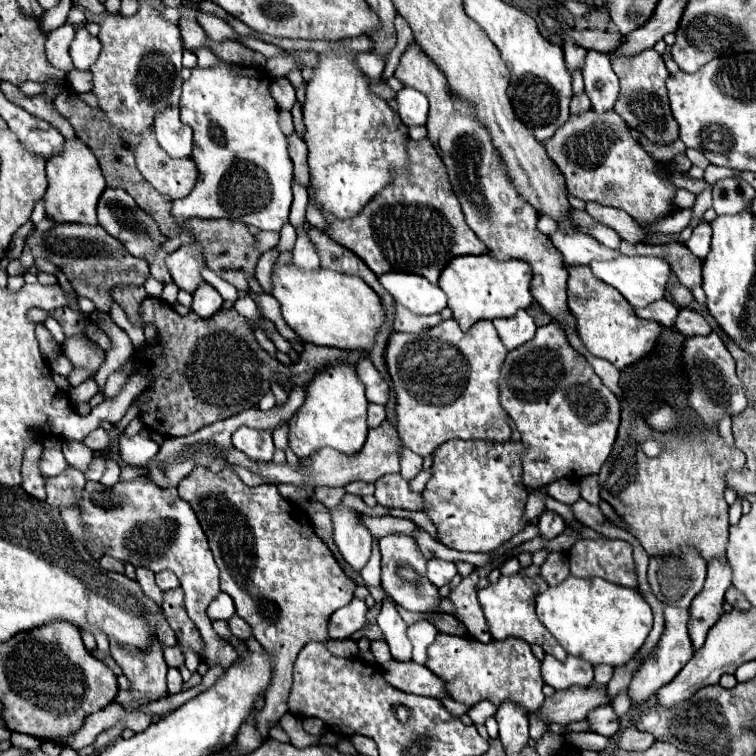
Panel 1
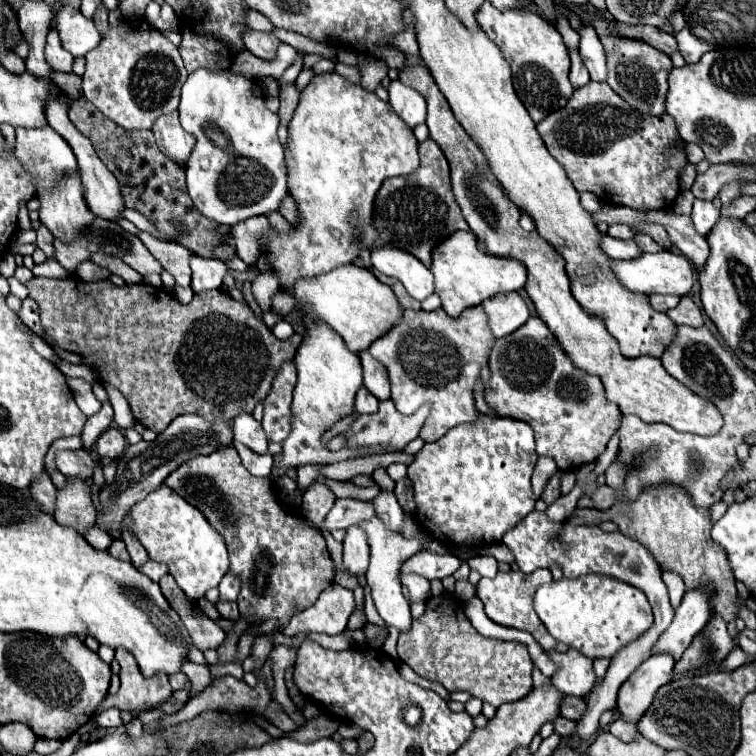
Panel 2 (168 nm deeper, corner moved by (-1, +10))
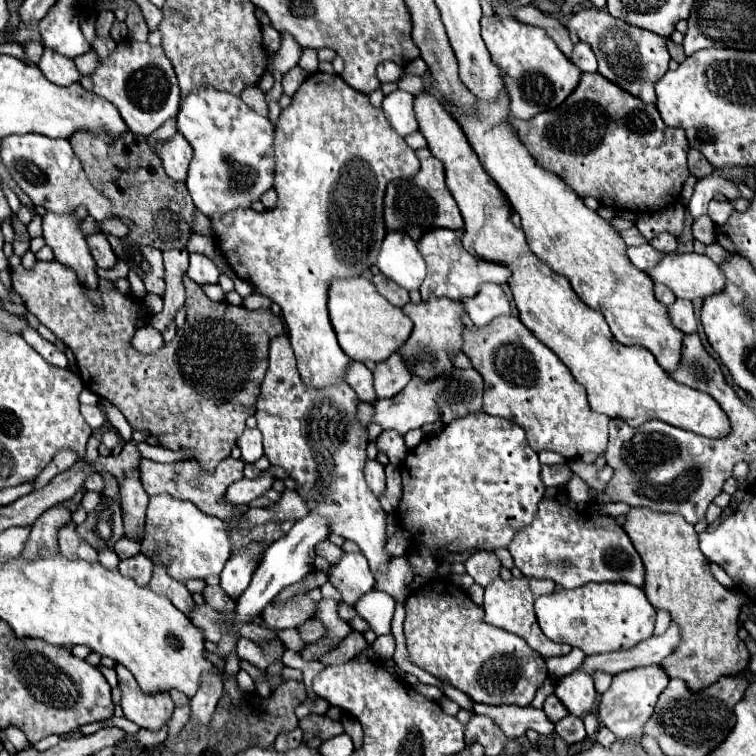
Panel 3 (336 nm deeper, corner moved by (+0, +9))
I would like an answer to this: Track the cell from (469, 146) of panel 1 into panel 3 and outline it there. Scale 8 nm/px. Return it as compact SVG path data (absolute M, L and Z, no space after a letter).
M428 93L416 97L414 111L430 153L444 163L446 187L460 207L464 219L464 249L510 269L512 275L508 285L512 289L520 321L560 357L574 379L586 389L590 409L608 417L620 417L632 427L638 427L648 419L660 419L668 425L676 425L704 437L726 437L730 433L730 419L726 413L722 415L722 407L708 393L674 381L656 363L648 349L638 345L624 347L612 341L604 315L588 309L588 305L574 295L570 283L530 251L522 229L518 229L510 219L510 203L506 195L484 171L462 127L452 119L452 115L446 113L446 109Z

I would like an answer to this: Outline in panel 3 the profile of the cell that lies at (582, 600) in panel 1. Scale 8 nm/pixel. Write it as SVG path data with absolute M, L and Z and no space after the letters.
M586 583L586 585L570 589L570 591L556 589L550 595L538 597L534 607L536 607L538 625L548 639L552 639L554 643L568 643L572 647L578 647L586 655L612 653L612 651L622 651L622 649L634 647L636 643L640 643L652 635L654 619L656 619L656 609L648 603L644 591L630 583Z

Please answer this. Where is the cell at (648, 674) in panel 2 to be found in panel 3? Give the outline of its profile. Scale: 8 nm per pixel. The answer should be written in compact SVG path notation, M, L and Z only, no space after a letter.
M660 665L640 667L640 669L630 669L630 671L618 673L612 677L610 689L606 693L602 693L602 697L600 697L598 719L616 735L618 743L638 741L644 735L644 723L654 713L658 695L666 689L666 685L668 685L668 675L662 671Z

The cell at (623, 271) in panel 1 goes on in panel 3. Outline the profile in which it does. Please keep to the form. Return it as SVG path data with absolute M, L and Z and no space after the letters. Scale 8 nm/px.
M684 253L676 257L666 257L656 269L648 271L654 283L664 283L682 299L706 299L710 295L722 293L726 277L712 259L698 253Z

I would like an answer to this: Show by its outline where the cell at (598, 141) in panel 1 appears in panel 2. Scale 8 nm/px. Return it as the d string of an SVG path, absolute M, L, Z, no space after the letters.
M589 82L587 86L573 92L563 110L553 112L543 122L539 122L537 130L551 156L565 168L577 192L589 192L589 188L593 186L593 190L597 190L595 196L603 204L621 204L637 212L651 212L673 206L679 194L679 174L681 168L687 164L687 158L685 150L679 148L679 134L669 114L643 116L633 110L623 98L619 98L605 82Z

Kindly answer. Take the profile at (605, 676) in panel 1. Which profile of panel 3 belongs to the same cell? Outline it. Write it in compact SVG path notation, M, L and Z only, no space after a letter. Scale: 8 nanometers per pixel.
M596 671L596 673L592 673L592 679L594 679L594 689L596 689L598 693L604 693L604 691L610 687L612 675L602 673L602 671Z

